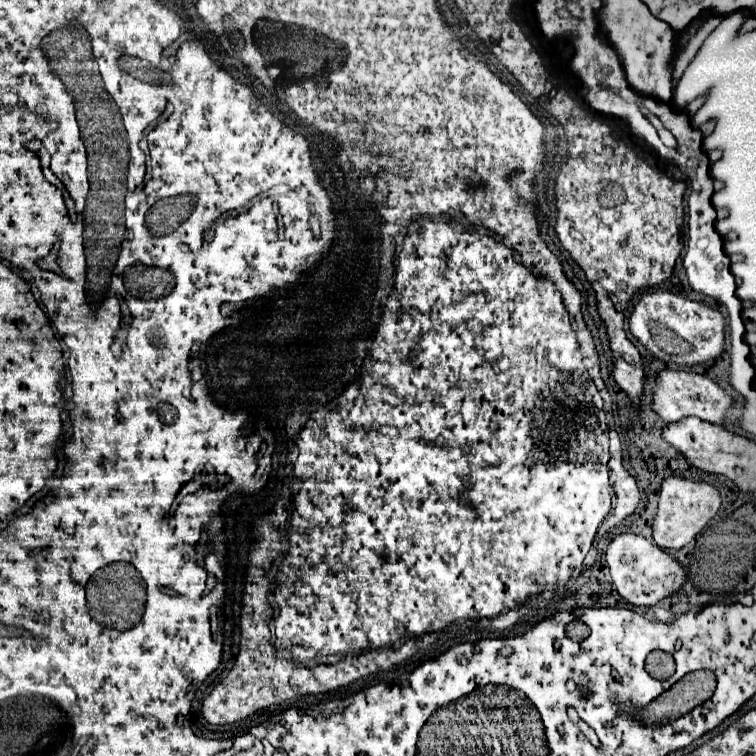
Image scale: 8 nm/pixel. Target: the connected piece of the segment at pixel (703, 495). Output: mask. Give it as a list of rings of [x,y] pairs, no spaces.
[[[706,482],[692,484],[692,500],[658,500],[658,514],[654,520],[654,542],[664,550],[680,550],[684,548],[702,528],[716,516],[720,508],[720,492]]]

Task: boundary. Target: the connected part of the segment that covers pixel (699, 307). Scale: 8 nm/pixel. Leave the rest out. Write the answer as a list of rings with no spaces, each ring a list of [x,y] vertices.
[[[672,292],[644,294],[630,316],[630,332],[660,360],[682,368],[710,362],[724,352],[724,316],[702,302]]]

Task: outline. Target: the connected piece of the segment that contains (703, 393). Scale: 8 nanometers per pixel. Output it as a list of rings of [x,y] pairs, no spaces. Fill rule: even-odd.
[[[662,370],[654,386],[654,404],[652,408],[664,422],[678,422],[688,416],[702,418],[712,424],[724,424],[724,414],[734,406],[734,398],[728,396],[714,380],[686,372],[686,370]]]

